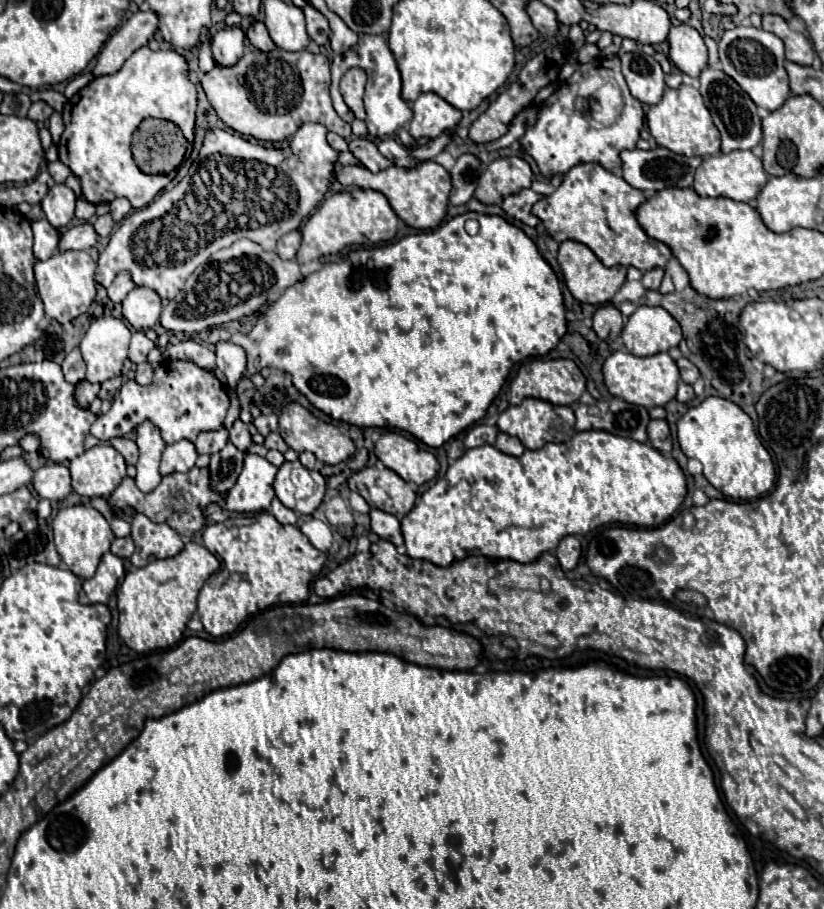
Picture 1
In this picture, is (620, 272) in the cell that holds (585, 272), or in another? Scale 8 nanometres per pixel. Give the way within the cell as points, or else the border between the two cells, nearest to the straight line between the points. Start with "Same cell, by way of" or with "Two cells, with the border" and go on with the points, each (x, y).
Same cell, by way of (585, 286)

